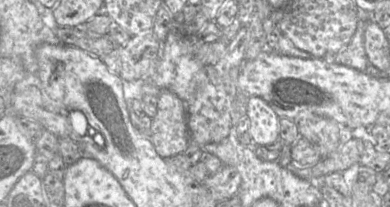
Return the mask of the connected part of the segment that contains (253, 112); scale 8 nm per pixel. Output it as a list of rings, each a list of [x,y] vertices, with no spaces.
[[[257,96],[249,97],[246,114],[250,119],[253,145],[269,145],[280,139],[280,117],[270,105]]]

